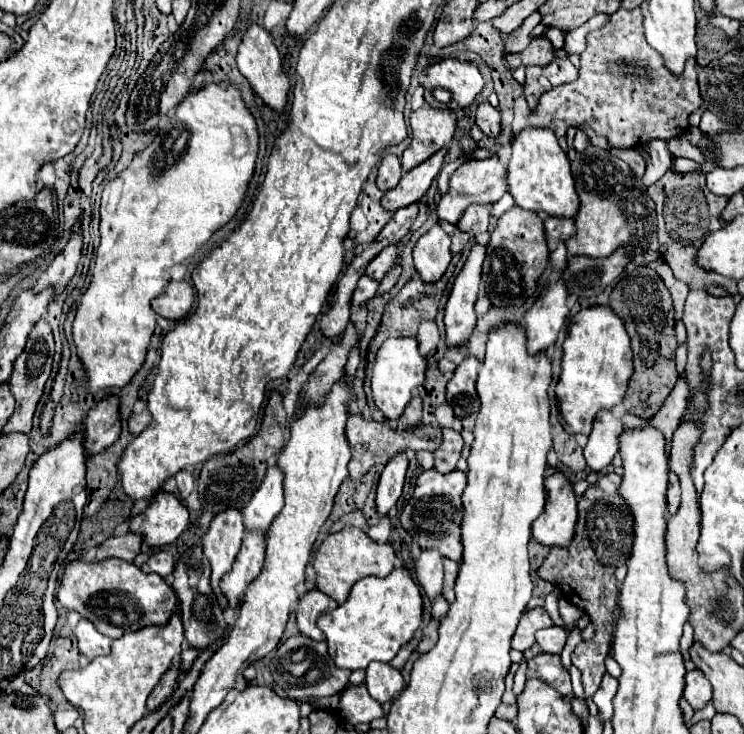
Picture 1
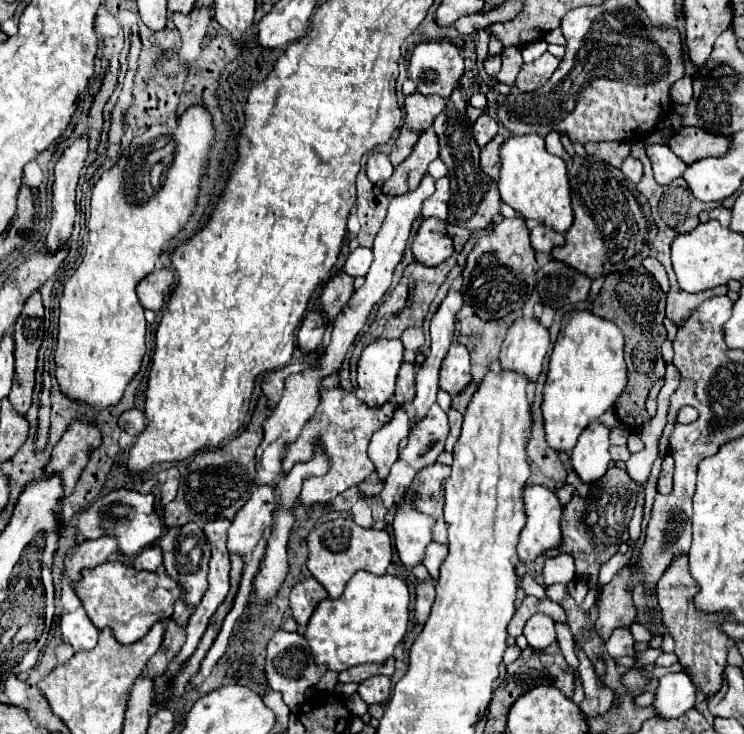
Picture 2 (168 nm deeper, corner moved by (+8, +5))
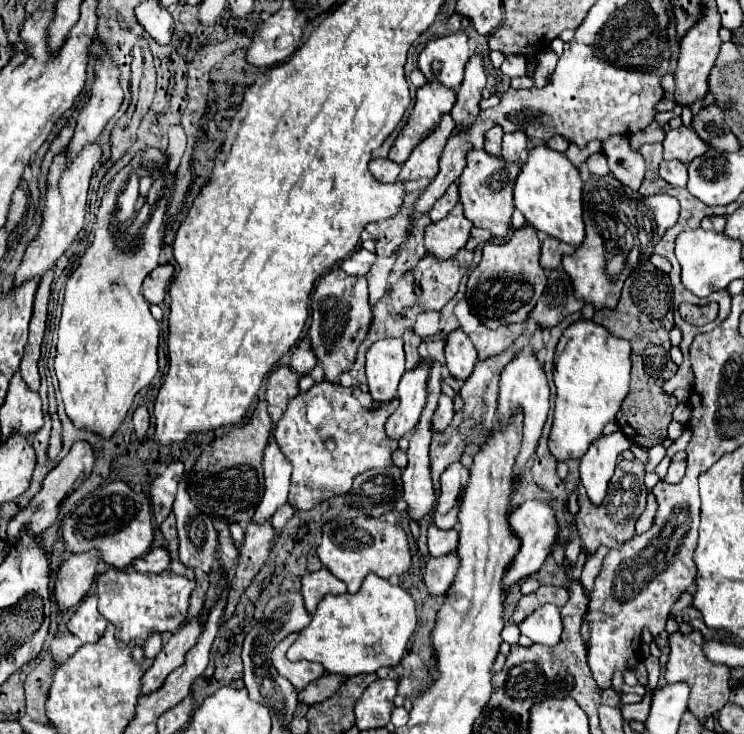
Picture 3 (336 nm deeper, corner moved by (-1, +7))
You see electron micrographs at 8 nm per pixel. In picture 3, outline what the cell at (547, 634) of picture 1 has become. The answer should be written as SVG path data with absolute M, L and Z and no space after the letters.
M552 603L540 605L534 609L534 613L530 613L520 625L518 625L520 633L526 635L528 639L532 639L532 643L540 643L540 645L556 645L560 641L562 635L562 617L560 617L560 609Z

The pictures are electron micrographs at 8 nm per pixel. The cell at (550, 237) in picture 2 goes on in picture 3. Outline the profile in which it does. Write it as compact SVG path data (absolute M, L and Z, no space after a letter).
M546 237L542 241L542 255L540 255L540 265L544 269L558 269L560 261L564 255L572 255L574 247L566 245L554 237Z

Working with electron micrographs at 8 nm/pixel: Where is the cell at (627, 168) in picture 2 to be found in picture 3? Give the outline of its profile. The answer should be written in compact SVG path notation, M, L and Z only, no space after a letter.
M612 135L602 143L602 149L608 157L610 173L626 187L638 189L646 171L646 163L642 161L638 151L630 149L628 137L624 135Z

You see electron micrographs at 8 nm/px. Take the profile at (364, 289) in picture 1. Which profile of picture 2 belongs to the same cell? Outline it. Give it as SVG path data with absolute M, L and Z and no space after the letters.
M339 271L323 289L321 293L321 305L323 305L323 315L327 321L335 319L335 315L345 307L345 303L353 295L353 277Z

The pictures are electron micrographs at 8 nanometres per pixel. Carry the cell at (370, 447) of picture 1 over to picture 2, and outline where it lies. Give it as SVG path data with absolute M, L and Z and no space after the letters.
M323 389L315 419L303 427L301 435L287 447L283 459L283 471L293 467L293 463L297 461L309 459L309 455L313 455L313 443L319 435L327 455L331 455L329 459L333 459L333 467L329 469L327 475L305 479L305 487L301 491L301 503L327 503L345 489L365 481L365 477L375 471L367 455L367 447L373 437L373 431L379 431L383 425L387 425L393 419L393 413L395 407L391 403L385 403L385 407L367 407L363 401L359 401L353 393L345 389Z

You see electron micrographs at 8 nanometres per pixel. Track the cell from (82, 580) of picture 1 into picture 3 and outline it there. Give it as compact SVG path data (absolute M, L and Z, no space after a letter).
M108 569L98 577L98 611L118 629L118 639L130 643L134 639L146 639L150 633L172 633L186 623L190 593L194 581L176 575L172 571L154 575L138 571Z

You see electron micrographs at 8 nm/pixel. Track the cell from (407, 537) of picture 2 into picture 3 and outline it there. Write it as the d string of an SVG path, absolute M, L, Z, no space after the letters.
M434 363L432 371L430 371L430 381L428 381L428 403L426 409L422 411L422 417L416 425L416 429L412 431L412 439L410 439L410 447L408 447L408 467L402 473L402 481L404 481L404 499L408 501L408 515L412 521L418 523L418 517L422 517L422 513L428 513L432 509L432 503L436 501L436 495L432 491L432 481L430 481L430 465L428 465L428 445L430 445L430 421L434 415L434 409L438 405L438 397L440 397L440 365Z

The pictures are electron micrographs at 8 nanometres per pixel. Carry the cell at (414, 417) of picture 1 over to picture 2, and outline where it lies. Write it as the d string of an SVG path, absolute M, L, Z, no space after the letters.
M403 363L399 375L397 375L397 389L395 389L395 403L411 403L415 399L415 377L413 377L413 367Z

